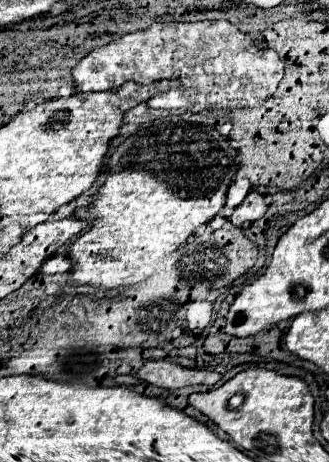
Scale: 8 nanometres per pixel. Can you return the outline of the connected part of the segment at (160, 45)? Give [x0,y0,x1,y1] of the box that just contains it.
[72,21,284,113]

